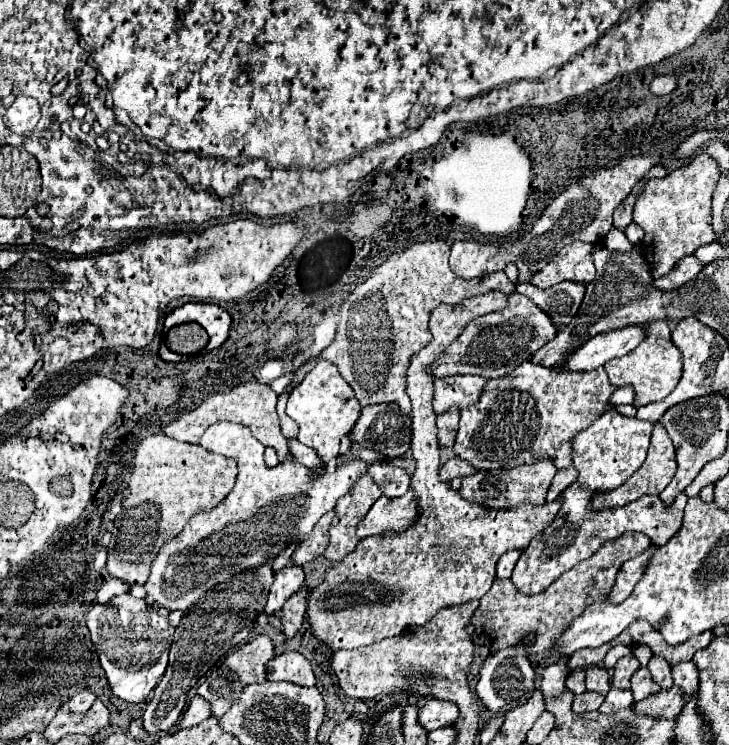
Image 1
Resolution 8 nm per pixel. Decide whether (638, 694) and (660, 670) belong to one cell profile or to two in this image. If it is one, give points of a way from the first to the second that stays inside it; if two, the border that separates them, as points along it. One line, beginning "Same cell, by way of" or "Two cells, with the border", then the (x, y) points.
Two cells, with the border (647, 667), (650, 670), (652, 679), (654, 679), (654, 681), (658, 685), (660, 685), (661, 688)

